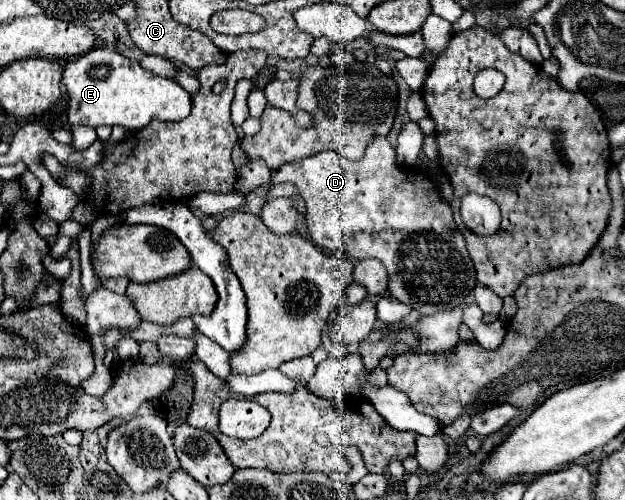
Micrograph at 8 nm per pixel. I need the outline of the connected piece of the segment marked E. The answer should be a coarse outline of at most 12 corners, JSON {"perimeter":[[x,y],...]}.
{"perimeter":[[116,50],[66,64],[74,126],[180,122],[192,96]]}

